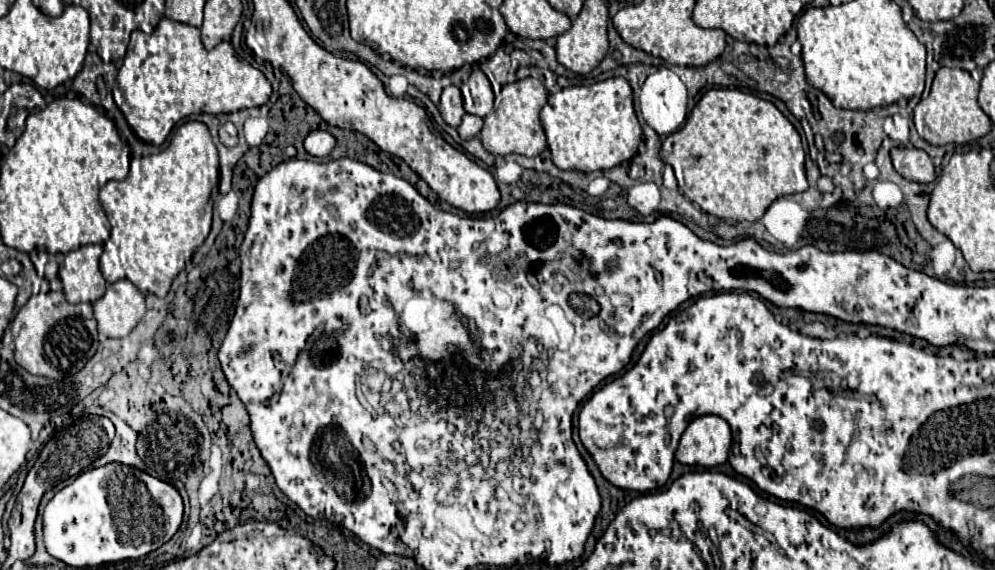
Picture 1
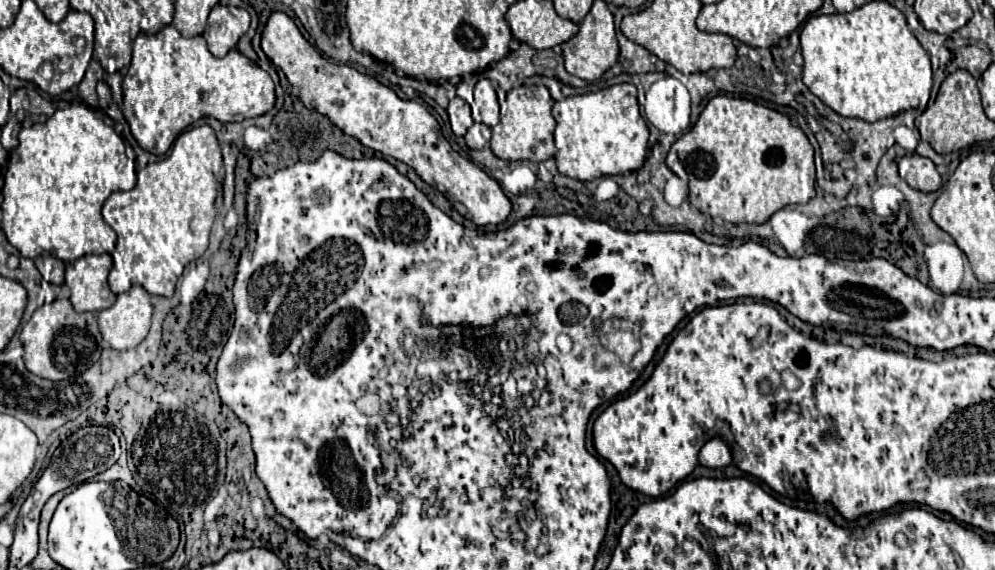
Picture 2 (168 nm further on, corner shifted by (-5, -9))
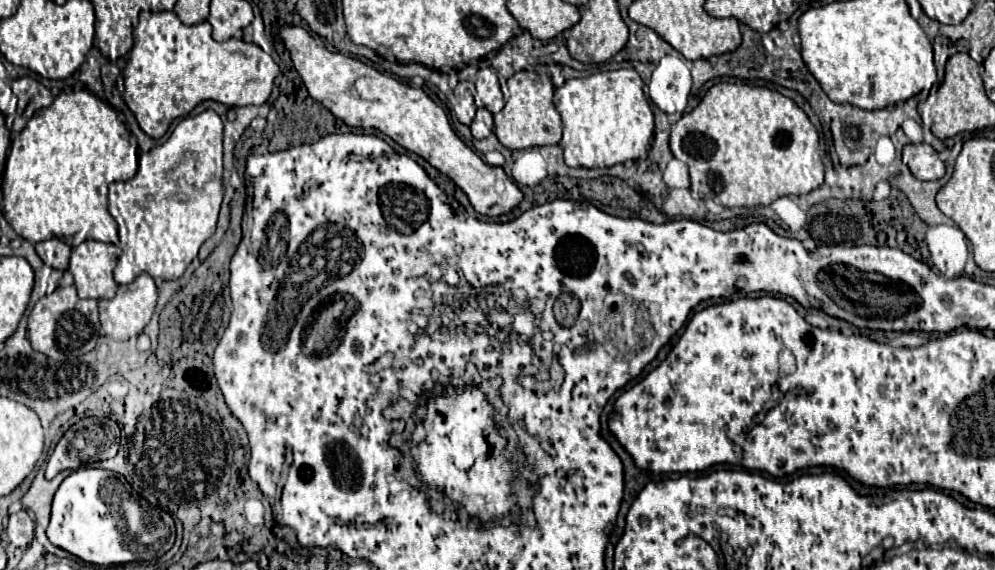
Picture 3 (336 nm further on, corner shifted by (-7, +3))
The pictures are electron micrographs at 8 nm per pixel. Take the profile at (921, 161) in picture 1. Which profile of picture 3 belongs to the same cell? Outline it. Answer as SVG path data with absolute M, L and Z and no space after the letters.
M926 142L906 144L902 150L902 160L920 180L938 180L946 174L946 166L940 160L938 152Z

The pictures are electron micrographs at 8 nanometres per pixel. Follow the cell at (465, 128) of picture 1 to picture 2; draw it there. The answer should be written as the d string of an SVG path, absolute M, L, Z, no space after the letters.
M472 124L468 134L464 136L468 148L472 150L482 150L490 142L490 128L486 124Z

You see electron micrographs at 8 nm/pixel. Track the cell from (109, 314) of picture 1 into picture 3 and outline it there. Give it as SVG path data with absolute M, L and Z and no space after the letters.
M140 274L134 282L118 286L114 298L100 300L100 322L104 334L112 340L138 336L152 318L156 298L156 284L148 274Z

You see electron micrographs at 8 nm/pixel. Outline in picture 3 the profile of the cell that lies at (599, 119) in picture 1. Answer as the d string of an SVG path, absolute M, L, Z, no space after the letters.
M634 68L598 72L588 78L572 78L564 82L564 86L556 88L554 104L558 114L562 116L562 140L560 148L564 152L564 162L568 166L584 166L584 168L608 168L614 164L622 164L626 160L644 160L654 136L654 114L642 92L644 82L640 80Z

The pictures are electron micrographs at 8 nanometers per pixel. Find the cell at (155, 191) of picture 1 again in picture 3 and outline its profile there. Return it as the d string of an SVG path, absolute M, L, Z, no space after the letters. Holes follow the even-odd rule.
M204 110L198 116L184 118L164 144L140 154L138 172L134 178L110 184L108 212L118 222L122 250L122 256L118 258L118 266L114 270L114 280L118 284L130 284L142 272L162 280L180 278L186 266L198 256L198 250L204 244L204 240L208 240L214 234L224 192L223 129L223 122L214 110ZM138 188L144 190L144 198L138 196Z

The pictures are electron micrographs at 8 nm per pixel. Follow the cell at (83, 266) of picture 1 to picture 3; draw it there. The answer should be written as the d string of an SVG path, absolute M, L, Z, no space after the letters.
M86 240L72 248L70 272L80 298L112 298L118 284L112 278L112 270L120 256L120 248L96 240Z

